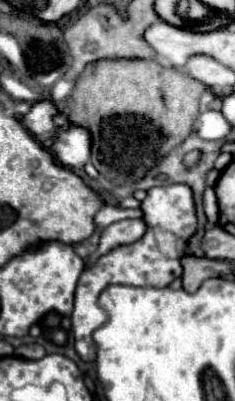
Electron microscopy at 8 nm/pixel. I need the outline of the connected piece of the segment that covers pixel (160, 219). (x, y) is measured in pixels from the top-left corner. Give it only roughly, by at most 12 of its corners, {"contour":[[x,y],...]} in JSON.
{"contour":[[148,190],[146,234],[84,270],[72,312],[82,360],[110,284],[166,288],[196,230],[192,190]]}

